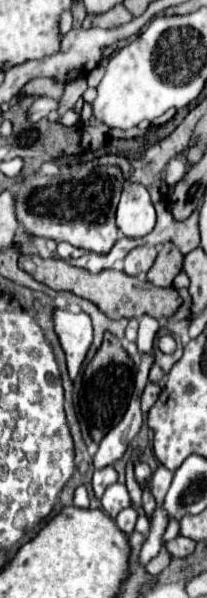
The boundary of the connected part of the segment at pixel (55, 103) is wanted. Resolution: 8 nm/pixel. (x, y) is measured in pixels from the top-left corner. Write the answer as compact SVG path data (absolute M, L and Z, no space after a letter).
M38 97L34 101L34 105L28 111L30 121L40 121L44 117L48 117L50 111L58 111L60 109L60 99L50 99L50 97Z

